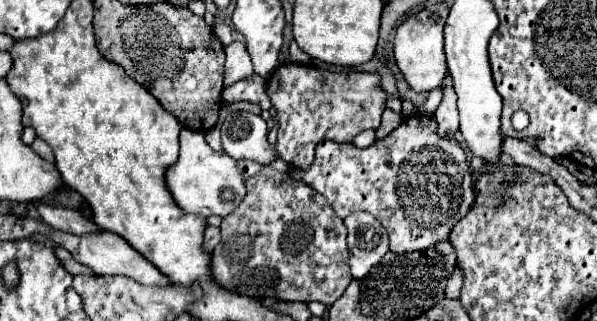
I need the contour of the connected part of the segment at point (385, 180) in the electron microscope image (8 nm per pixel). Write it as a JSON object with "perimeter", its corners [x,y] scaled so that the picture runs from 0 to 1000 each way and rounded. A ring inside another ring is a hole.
{"perimeter":[[[697,352],[673,377],[663,408],[643,433],[630,433],[620,458],[596,458],[590,445],[536,439],[529,458],[529,495],[516,533],[496,533],[496,558],[529,589],[549,620],[566,676],[583,676],[596,657],[623,664],[653,732],[653,782],[687,788],[727,769],[747,751],[760,695],[784,670],[794,632],[791,533],[781,483],[764,433],[737,433],[730,421],[730,377],[717,358]]]}

